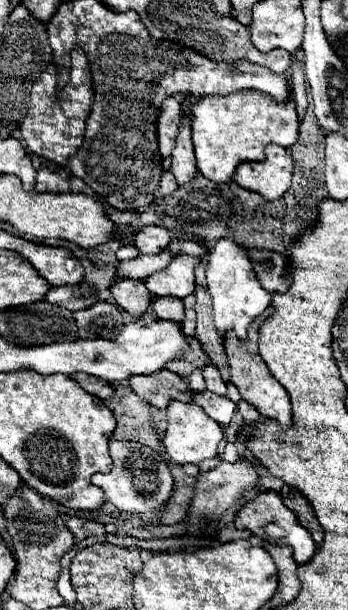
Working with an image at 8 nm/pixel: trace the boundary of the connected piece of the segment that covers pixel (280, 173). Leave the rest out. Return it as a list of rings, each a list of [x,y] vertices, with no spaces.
[[[267,145],[263,161],[243,161],[233,173],[233,181],[253,193],[263,195],[267,201],[281,199],[291,187],[293,157],[285,147]]]

